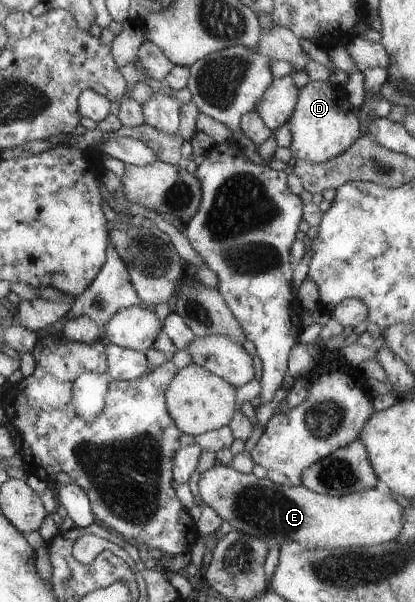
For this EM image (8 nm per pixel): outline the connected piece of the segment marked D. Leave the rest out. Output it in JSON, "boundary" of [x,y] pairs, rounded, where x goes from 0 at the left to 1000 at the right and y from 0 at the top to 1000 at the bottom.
{"boundary":[[[793,133],[752,135],[720,150],[720,163],[704,194],[692,201],[704,219],[701,252],[706,262],[759,272],[790,269],[827,256],[867,228],[865,181],[839,168],[824,145],[800,143]]]}

